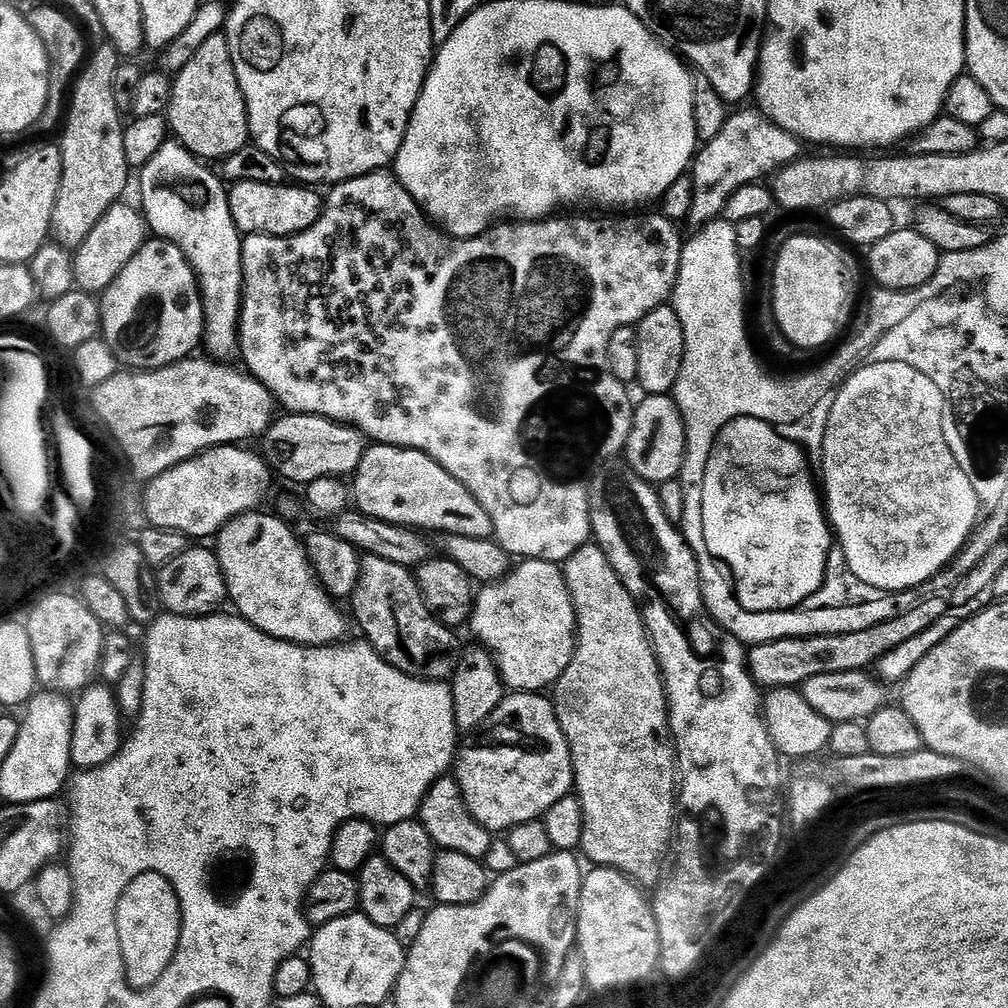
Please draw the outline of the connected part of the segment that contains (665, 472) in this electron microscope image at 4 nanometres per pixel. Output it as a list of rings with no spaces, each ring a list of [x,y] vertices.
[[[645,395],[644,401],[635,405],[632,429],[626,449],[626,461],[638,477],[646,483],[659,486],[679,477],[686,454],[686,430],[680,408],[671,395]]]

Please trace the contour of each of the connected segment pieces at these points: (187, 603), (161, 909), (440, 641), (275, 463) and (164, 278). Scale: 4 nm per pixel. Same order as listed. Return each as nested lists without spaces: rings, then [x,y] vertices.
[[[189,546],[178,558],[166,562],[155,573],[154,583],[158,604],[165,613],[174,616],[210,616],[220,603],[228,600],[228,587],[222,574],[220,559],[208,546]]]
[[[144,868],[144,872],[136,872],[132,881],[120,888],[120,896],[116,896],[116,904],[112,904],[112,928],[116,928],[116,960],[120,960],[120,980],[124,980],[124,988],[132,992],[132,996],[148,996],[164,976],[168,976],[168,968],[176,964],[176,956],[180,956],[180,944],[184,944],[184,900],[180,900],[180,892],[176,892],[176,884],[172,884],[172,876],[164,876],[160,868]]]
[[[361,555],[360,558],[360,573],[358,574],[358,582],[356,583],[356,588],[353,590],[350,597],[350,605],[352,604],[352,616],[351,619],[354,621],[356,619],[356,624],[358,627],[364,631],[363,639],[367,643],[372,645],[373,650],[380,655],[383,660],[390,666],[394,666],[398,670],[402,670],[408,676],[413,676],[419,680],[439,680],[441,682],[447,681],[451,677],[454,671],[454,656],[452,660],[452,651],[456,648],[456,640],[454,637],[453,629],[446,627],[443,622],[439,620],[437,616],[433,616],[432,612],[428,609],[428,604],[422,598],[420,593],[420,587],[416,581],[415,575],[409,569],[403,568],[402,566],[394,566],[394,562],[386,562],[386,558],[374,558],[373,556]]]
[[[284,414],[281,420],[280,417],[273,419],[262,437],[262,443],[262,459],[275,475],[277,472],[299,486],[307,486],[314,482],[314,478],[351,477],[364,457],[366,437],[357,428],[349,428],[347,424],[321,416]]]
[[[145,239],[122,274],[99,297],[100,336],[128,370],[151,370],[193,355],[204,338],[204,303],[188,260],[169,240]]]

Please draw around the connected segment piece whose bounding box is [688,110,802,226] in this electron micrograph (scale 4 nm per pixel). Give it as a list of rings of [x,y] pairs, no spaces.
[[[733,111],[718,136],[705,143],[692,161],[690,175],[694,182],[694,206],[688,220],[696,223],[696,226],[703,226],[717,219],[734,190],[763,181],[773,170],[794,163],[801,155],[801,141],[770,122],[763,112],[751,111]]]

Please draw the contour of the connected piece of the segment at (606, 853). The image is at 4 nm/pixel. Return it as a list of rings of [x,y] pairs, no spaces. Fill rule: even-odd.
[[[595,542],[584,544],[562,565],[564,581],[570,590],[572,605],[576,611],[576,652],[572,655],[570,666],[561,674],[554,685],[554,703],[556,717],[562,726],[562,734],[568,743],[572,755],[572,774],[574,777],[574,792],[580,797],[580,805],[584,811],[584,829],[582,842],[579,846],[581,853],[585,852],[596,866],[615,866],[629,877],[637,878],[643,872],[652,868],[652,859],[656,856],[656,847],[663,842],[664,836],[656,827],[659,824],[668,824],[672,820],[672,803],[678,800],[678,761],[674,741],[668,727],[668,697],[664,694],[664,677],[660,670],[660,663],[656,661],[656,653],[652,651],[652,641],[648,639],[648,629],[644,626],[644,619],[640,616],[640,606],[636,599],[626,590],[626,586],[618,578],[614,566],[610,566],[610,558],[600,549]],[[619,844],[628,848],[628,857],[620,856]]]

